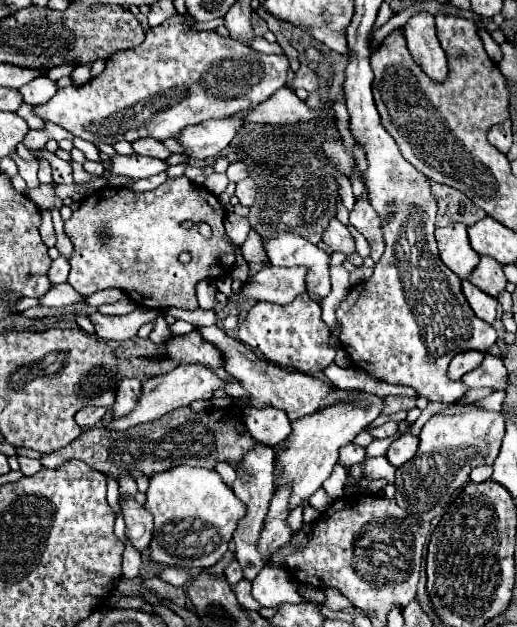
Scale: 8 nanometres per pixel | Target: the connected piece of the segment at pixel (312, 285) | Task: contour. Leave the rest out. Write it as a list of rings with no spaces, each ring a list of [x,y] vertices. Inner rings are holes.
[[[279,234],[265,242],[265,252],[273,266],[305,266],[307,268],[307,292],[325,298],[331,292],[329,262],[331,256],[319,250],[297,234]]]

